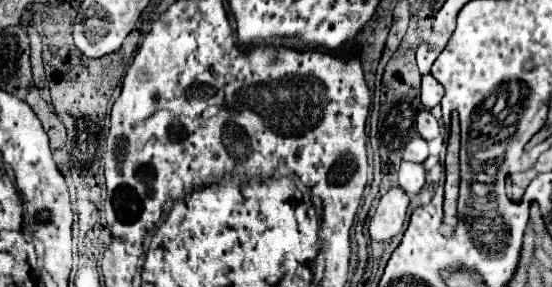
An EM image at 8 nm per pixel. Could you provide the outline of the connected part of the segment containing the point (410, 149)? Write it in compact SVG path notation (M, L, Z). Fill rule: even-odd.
M421 136L413 138L413 140L405 146L405 152L403 152L403 158L405 158L405 160L411 160L411 162L423 162L427 156L429 156L427 142L425 142Z

